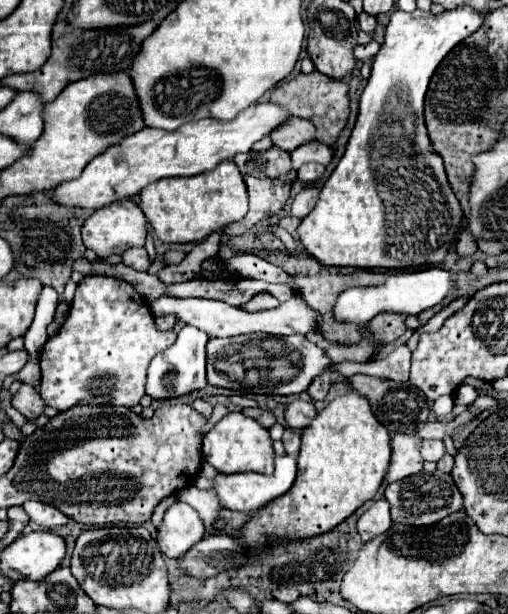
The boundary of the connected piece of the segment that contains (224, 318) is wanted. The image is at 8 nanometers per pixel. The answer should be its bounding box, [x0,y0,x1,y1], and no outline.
[150,296,318,336]

